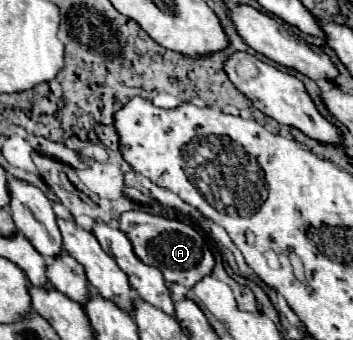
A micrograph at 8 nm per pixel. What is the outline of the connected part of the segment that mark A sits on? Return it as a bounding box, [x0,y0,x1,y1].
[120,210,216,288]

